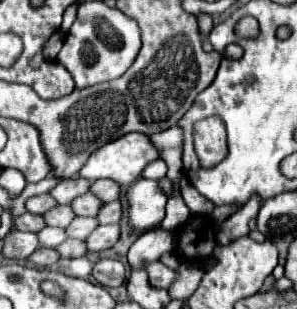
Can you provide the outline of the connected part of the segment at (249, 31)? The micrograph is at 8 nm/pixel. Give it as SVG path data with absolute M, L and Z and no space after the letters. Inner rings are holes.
M246 16L237 23L235 31L239 36L253 38L259 34L259 24L255 18Z

